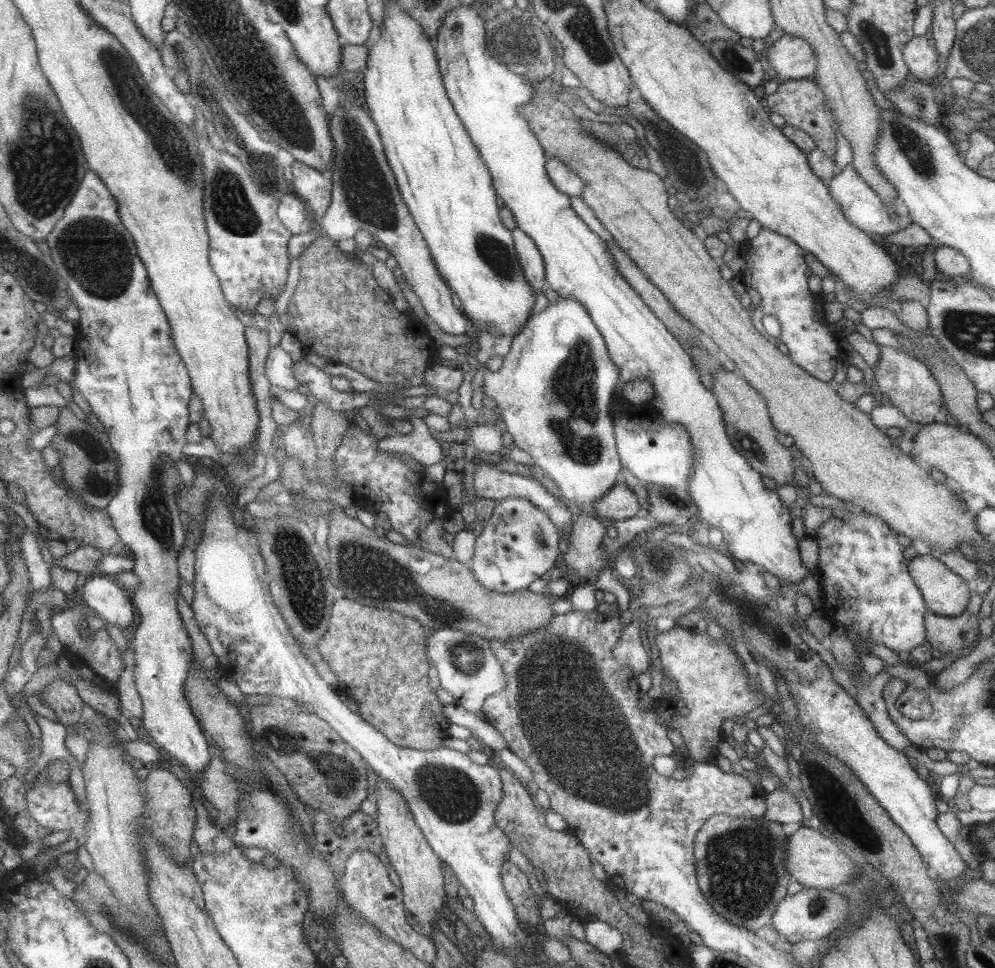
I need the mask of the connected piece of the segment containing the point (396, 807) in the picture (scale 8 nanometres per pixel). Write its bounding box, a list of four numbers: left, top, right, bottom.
[375,776,446,938]

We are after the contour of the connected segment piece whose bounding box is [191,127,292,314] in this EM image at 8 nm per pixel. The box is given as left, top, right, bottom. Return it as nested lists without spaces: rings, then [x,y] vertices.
[[[191,127],[191,130],[194,132],[194,135],[196,136],[196,138],[199,138],[199,150],[201,150],[201,154],[203,154],[203,174],[205,174],[205,184],[203,184],[204,189],[203,189],[203,204],[202,205],[203,205],[203,216],[205,219],[205,228],[206,228],[206,233],[208,236],[208,247],[209,247],[208,261],[209,261],[210,267],[212,268],[212,271],[216,274],[216,277],[218,278],[218,283],[220,284],[221,292],[223,293],[224,299],[227,301],[227,304],[231,308],[237,308],[237,310],[241,310],[241,312],[243,313],[252,314],[255,312],[255,306],[257,306],[257,304],[259,304],[259,302],[261,302],[263,298],[276,299],[282,292],[282,288],[284,288],[284,284],[286,281],[285,275],[287,274],[287,267],[290,262],[290,258],[288,257],[288,252],[286,251],[286,244],[289,238],[291,238],[292,234],[291,232],[289,232],[289,230],[287,230],[287,228],[285,228],[285,226],[282,225],[282,222],[279,220],[279,217],[276,215],[276,208],[277,208],[277,205],[279,204],[280,199],[273,198],[270,194],[267,194],[265,191],[262,191],[257,185],[255,185],[255,183],[253,183],[253,180],[251,180],[251,176],[249,176],[249,172],[245,170],[245,167],[240,163],[240,160],[237,157],[234,157],[232,154],[229,154],[229,153],[225,154],[225,151],[223,152],[223,151],[217,151],[216,149],[213,149],[213,147],[211,147],[206,137],[196,134],[193,127]]]

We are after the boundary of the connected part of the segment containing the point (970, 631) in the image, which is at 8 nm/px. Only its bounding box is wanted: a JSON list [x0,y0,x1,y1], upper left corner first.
[924,610,978,655]

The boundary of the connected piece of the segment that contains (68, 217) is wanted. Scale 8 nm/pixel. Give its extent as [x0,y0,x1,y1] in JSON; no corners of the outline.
[44,170,209,800]

